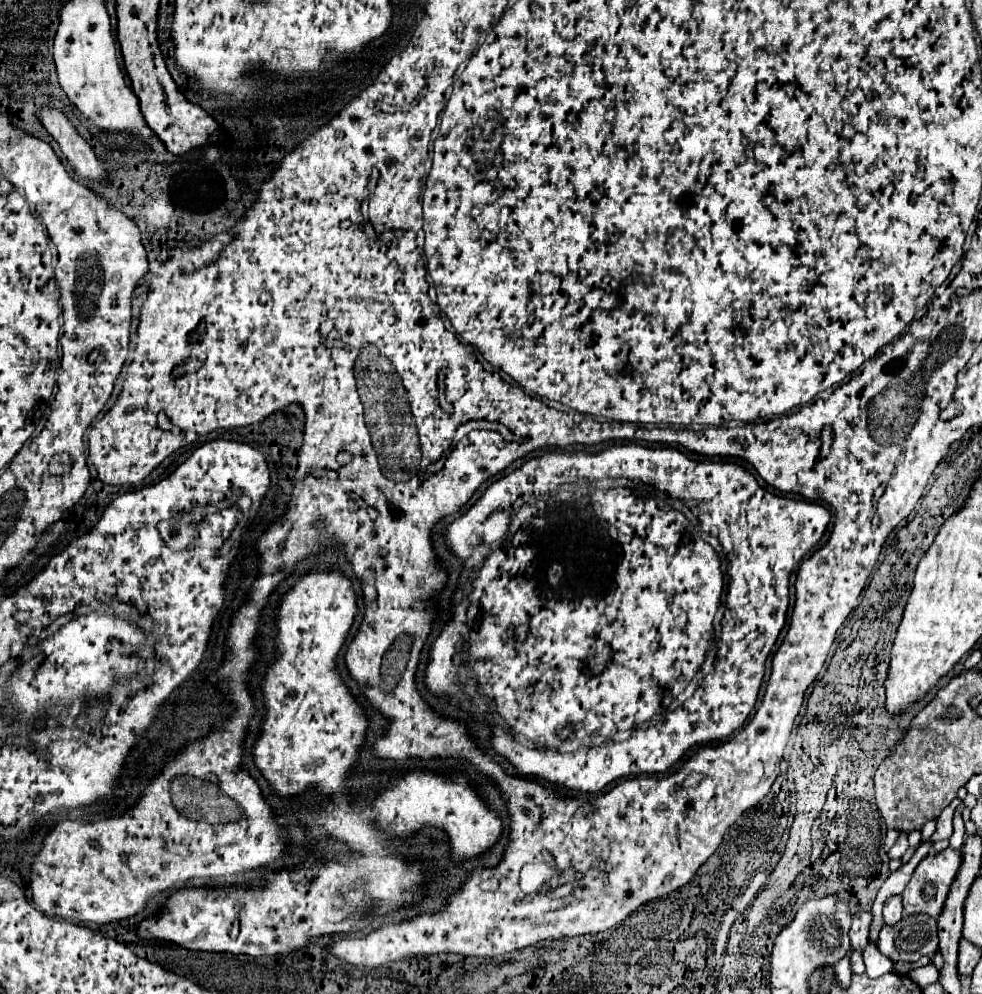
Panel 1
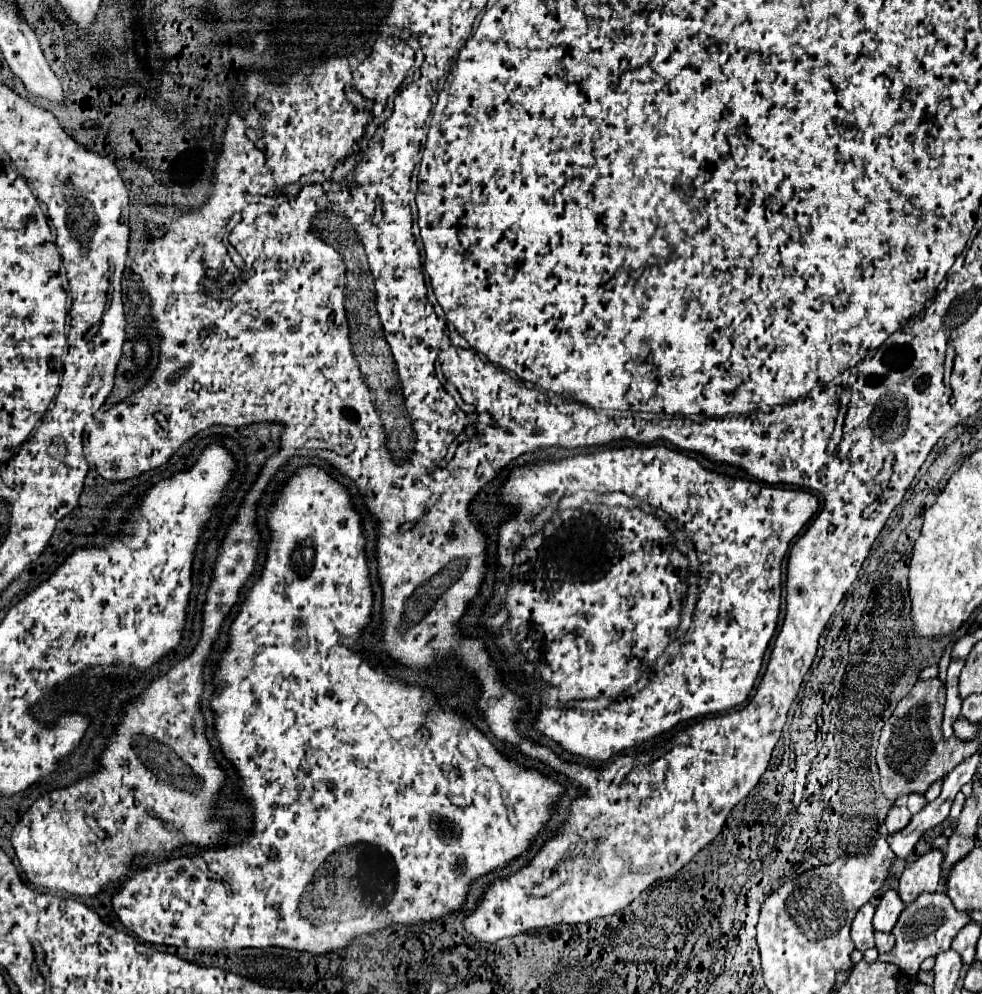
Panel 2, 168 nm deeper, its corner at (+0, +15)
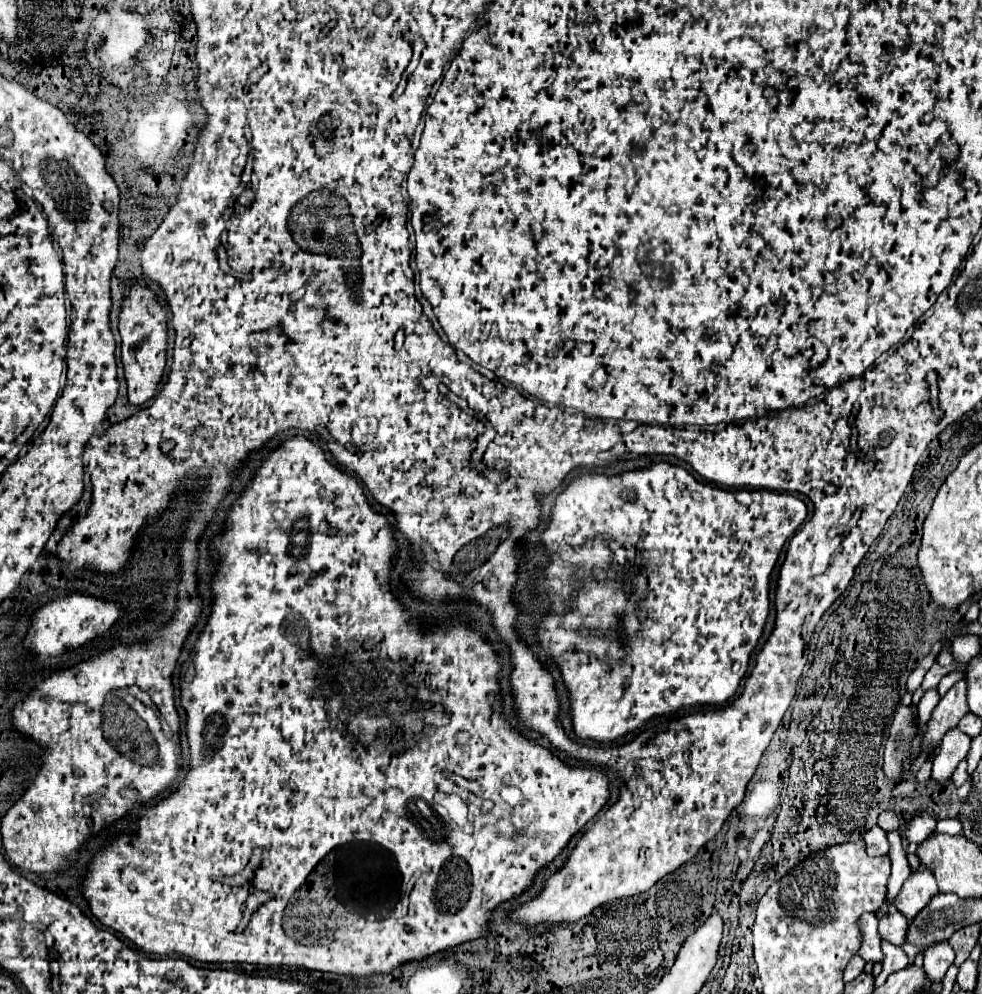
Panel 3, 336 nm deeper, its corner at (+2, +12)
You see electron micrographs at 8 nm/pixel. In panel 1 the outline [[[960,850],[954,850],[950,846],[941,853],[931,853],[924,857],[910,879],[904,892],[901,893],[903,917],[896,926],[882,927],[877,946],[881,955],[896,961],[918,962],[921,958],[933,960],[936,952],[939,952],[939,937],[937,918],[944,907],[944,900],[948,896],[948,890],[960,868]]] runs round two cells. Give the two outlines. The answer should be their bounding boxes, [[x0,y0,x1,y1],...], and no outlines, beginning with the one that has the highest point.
[[901,846,960,918],[877,914,939,961]]

